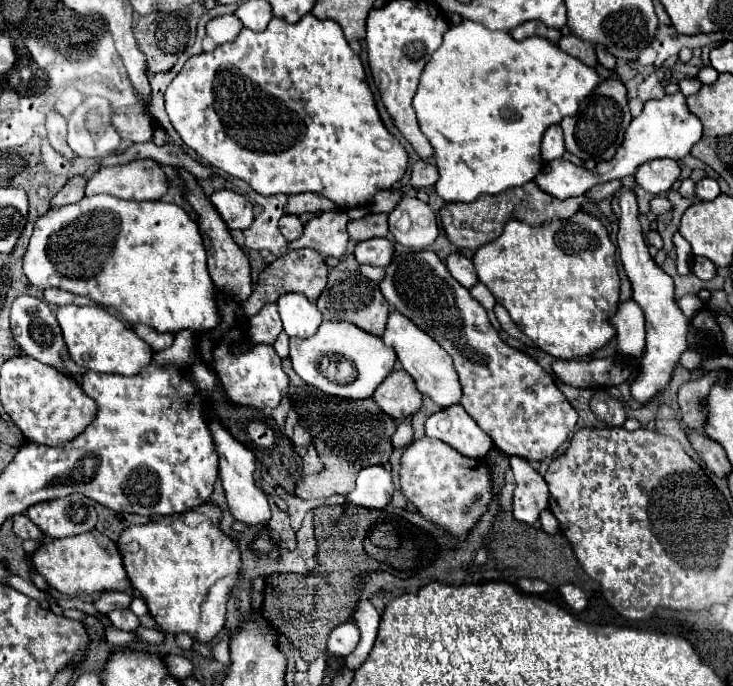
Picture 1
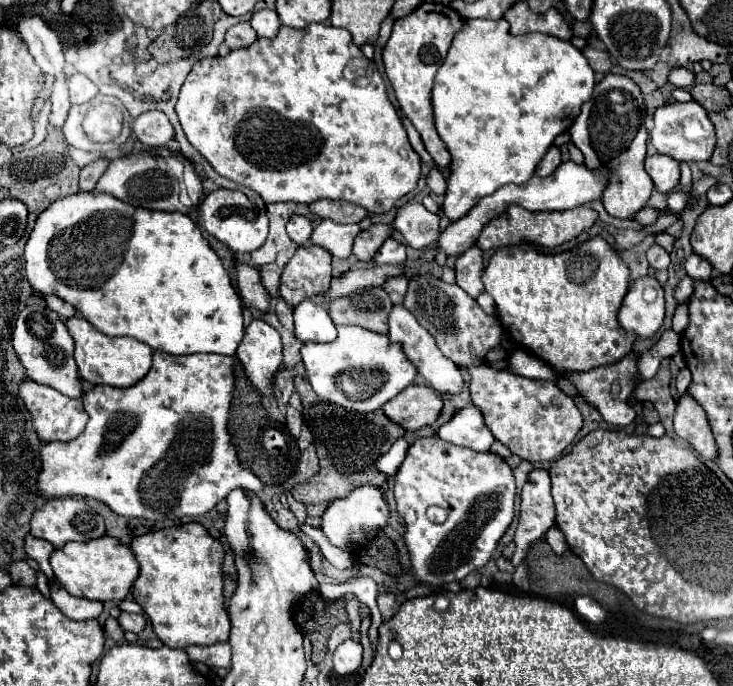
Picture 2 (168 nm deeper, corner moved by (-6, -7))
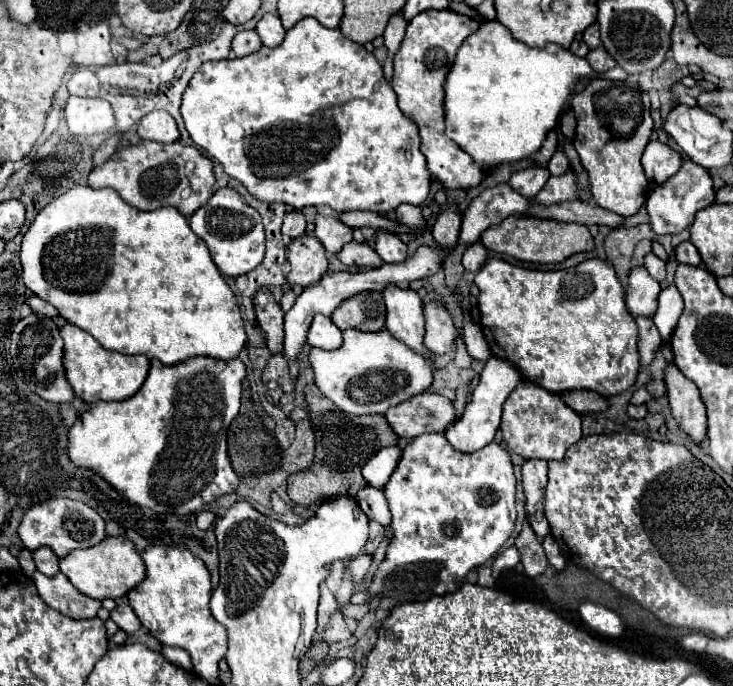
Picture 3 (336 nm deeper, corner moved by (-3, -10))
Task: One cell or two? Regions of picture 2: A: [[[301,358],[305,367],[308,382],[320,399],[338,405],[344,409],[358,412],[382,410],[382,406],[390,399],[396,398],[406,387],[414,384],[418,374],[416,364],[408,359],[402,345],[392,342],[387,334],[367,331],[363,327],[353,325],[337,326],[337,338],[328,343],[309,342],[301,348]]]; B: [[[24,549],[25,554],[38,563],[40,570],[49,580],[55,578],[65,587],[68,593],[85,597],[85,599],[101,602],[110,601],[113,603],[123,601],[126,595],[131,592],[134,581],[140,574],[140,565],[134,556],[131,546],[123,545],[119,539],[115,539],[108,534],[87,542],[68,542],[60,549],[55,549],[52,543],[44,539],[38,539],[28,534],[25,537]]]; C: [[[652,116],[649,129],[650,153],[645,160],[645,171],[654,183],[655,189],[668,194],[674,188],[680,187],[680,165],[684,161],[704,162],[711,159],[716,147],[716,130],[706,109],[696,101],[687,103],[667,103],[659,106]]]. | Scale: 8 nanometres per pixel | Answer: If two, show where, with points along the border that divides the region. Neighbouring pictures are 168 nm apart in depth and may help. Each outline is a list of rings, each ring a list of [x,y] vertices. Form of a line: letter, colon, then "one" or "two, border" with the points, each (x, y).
A: one
B: two, border (55, 549), (48, 559), (54, 577)
C: two, border (650, 152), (655, 151), (667, 154), (679, 161)

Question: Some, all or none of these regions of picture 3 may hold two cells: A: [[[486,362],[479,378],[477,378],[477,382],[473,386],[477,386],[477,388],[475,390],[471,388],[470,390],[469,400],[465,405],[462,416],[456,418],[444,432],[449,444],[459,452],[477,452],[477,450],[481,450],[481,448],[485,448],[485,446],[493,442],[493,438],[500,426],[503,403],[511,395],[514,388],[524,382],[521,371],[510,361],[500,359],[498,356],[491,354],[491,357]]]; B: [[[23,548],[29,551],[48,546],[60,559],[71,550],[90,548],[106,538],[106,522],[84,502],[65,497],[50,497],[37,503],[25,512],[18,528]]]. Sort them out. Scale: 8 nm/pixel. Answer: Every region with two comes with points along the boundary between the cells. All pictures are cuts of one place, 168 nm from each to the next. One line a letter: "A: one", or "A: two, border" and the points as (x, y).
A: one
B: one

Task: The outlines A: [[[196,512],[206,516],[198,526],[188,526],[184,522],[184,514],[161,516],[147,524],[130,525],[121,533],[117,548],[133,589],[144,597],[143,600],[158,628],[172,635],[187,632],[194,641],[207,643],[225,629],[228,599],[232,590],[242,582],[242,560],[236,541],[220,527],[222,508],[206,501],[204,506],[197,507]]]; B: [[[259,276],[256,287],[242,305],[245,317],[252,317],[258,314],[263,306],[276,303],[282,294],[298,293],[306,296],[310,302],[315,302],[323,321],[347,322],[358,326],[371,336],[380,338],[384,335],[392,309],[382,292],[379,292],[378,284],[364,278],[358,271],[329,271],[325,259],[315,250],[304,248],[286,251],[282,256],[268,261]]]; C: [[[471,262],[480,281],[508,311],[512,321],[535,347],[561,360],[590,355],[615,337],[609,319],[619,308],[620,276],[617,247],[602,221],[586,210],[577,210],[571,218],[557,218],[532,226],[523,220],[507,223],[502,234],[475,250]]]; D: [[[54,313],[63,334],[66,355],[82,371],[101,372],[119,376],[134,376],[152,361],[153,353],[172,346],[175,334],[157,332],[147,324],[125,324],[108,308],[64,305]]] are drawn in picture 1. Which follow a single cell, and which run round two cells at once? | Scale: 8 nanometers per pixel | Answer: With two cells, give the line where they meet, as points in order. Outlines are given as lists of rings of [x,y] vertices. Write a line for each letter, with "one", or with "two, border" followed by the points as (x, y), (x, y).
A: one
B: two, border (329, 271), (326, 276), (325, 285), (315, 303)
C: one
D: two, border (127, 324), (140, 338), (153, 352)

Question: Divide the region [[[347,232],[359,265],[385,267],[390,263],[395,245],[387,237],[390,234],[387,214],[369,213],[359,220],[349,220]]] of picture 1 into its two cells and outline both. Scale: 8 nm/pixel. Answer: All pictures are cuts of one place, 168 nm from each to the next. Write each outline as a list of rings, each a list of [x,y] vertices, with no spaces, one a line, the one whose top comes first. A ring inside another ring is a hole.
[[[372,214],[359,220],[349,220],[347,232],[352,244],[370,240],[370,238],[387,237],[389,235],[389,223],[387,214]]]
[[[388,237],[370,238],[353,244],[354,256],[359,265],[385,267],[395,252],[395,245]]]

